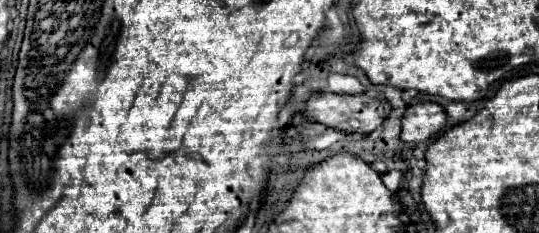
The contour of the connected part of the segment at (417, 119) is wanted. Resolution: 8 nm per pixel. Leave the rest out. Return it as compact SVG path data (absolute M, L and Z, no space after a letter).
M415 102L411 104L401 120L401 142L419 144L435 138L447 122L447 114L443 106L435 102Z

